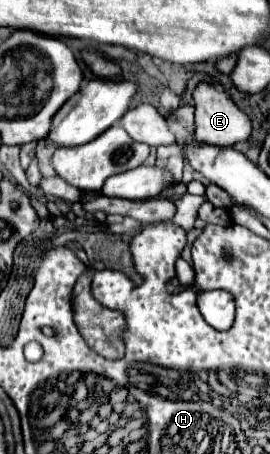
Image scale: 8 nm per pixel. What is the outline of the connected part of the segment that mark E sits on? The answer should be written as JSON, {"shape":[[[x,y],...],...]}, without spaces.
{"shape":[[[199,83],[193,91],[193,101],[195,101],[195,139],[199,143],[231,147],[233,143],[249,139],[251,119],[239,107],[235,107],[233,99],[225,91],[215,89],[211,83]]]}

